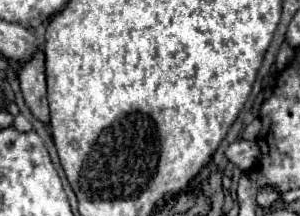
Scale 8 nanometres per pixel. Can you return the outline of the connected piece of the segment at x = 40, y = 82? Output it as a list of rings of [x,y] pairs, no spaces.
[[[37,51],[33,59],[19,71],[21,93],[25,105],[31,109],[33,117],[43,125],[49,125],[49,105],[47,105],[47,87],[45,87],[45,55]]]

